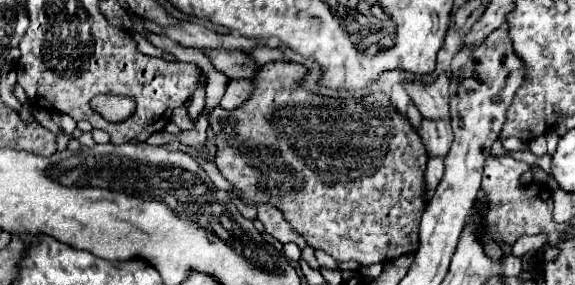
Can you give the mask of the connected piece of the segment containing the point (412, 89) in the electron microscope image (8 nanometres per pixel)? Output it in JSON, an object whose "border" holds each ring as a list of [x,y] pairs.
{"border":[[[440,75],[432,85],[404,83],[406,93],[426,119],[450,119],[448,109],[448,77]]]}

